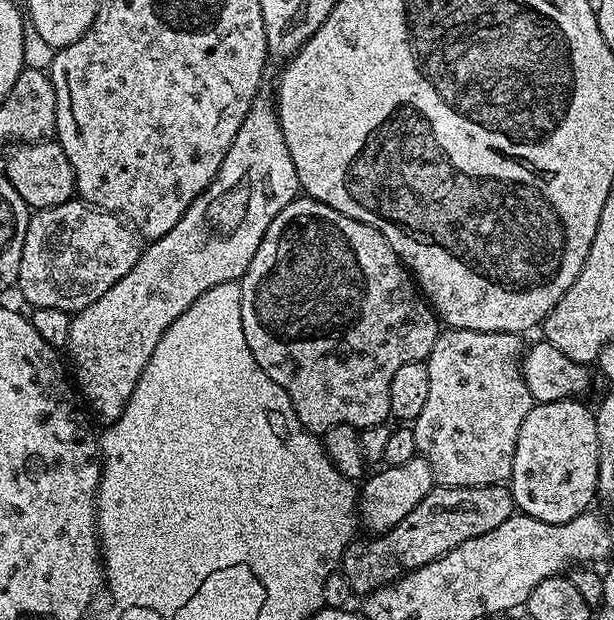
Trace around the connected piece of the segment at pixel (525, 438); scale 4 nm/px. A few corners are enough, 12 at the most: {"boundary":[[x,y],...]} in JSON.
{"boundary":[[534,403],[519,429],[513,502],[571,522],[597,496],[597,418]]}

